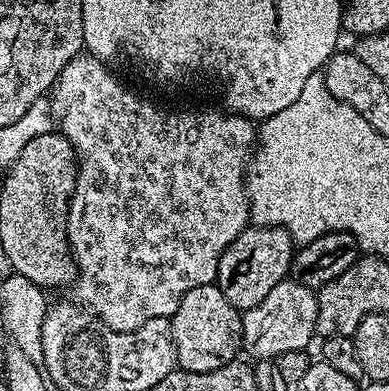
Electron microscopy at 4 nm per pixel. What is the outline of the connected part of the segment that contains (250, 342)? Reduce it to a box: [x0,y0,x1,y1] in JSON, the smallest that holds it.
[241,278,317,360]

